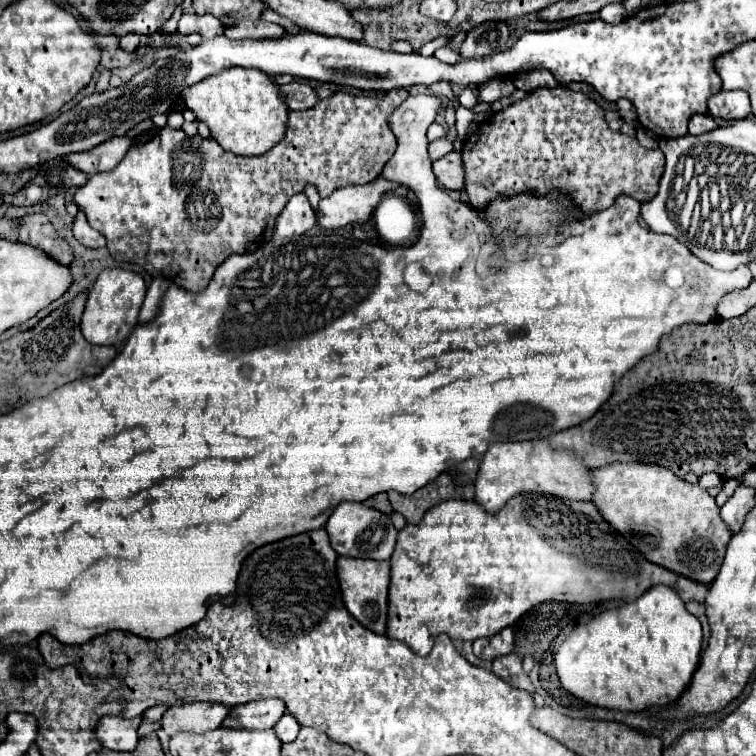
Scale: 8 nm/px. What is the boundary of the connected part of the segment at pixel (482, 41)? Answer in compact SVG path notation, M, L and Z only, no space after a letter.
M481 23L471 29L461 45L461 57L485 57L507 43L511 29L505 23Z

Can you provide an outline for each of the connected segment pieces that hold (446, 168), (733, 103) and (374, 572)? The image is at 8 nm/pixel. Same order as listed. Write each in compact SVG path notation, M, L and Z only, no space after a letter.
M451 151L445 157L437 159L433 163L433 173L445 189L453 189L453 191L465 189L465 171L461 161L461 151Z
M719 91L708 101L709 114L721 121L737 121L751 115L749 95L745 91Z
M337 557L337 579L347 611L367 629L383 635L387 623L387 589L389 589L389 561Z

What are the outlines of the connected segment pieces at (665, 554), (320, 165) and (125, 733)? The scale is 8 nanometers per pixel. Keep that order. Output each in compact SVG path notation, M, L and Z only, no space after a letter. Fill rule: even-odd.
M615 463L595 469L593 481L597 487L593 503L651 563L703 585L717 577L733 533L723 523L719 505L703 487L645 463Z
M391 89L385 93L385 97L377 99L377 97L357 97L357 95L347 95L347 93L335 93L333 97L329 99L321 99L313 109L305 109L305 111L291 111L289 113L289 125L287 125L287 133L283 137L281 143L277 143L269 153L265 155L259 155L259 157L239 157L239 155L233 155L229 151L225 151L215 139L203 139L197 135L193 137L187 137L183 133L183 129L173 129L169 125L165 125L151 141L139 145L139 147L131 147L127 151L127 155L123 157L123 161L113 169L113 171L107 171L107 173L97 173L93 177L87 179L87 185L79 187L77 193L75 193L75 203L81 211L87 213L87 221L91 223L93 229L101 231L107 239L107 249L111 253L111 257L115 261L129 261L129 263L137 263L141 265L149 275L153 277L167 277L171 279L173 283L177 283L179 287L187 289L187 291L203 291L211 277L213 277L213 271L217 269L217 265L221 265L229 255L235 255L235 253L251 253L251 251L257 251L261 245L265 245L271 237L273 237L273 227L275 227L275 219L277 215L283 211L285 203L297 195L297 193L303 193L305 185L315 185L319 195L321 197L329 197L335 189L339 187L345 187L345 185L355 185L355 183L371 183L373 179L377 179L385 167L385 163L393 157L395 153L395 147L397 147L397 141L395 141L395 135L391 133L389 129L389 115L391 111L395 111L395 107L401 105L401 101L405 101L409 97L407 89Z
M105 715L99 719L95 727L95 735L105 749L131 751L139 741L139 735L137 735L139 723L141 723L141 717L123 719L121 715Z

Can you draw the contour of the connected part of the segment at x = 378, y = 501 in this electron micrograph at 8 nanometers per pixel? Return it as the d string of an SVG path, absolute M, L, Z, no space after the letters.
M383 493L383 495L375 495L375 497L367 499L363 505L373 507L373 509L377 509L377 511L381 511L381 513L387 513L387 515L391 515L391 513L393 513L393 507L391 507L391 503L389 503L389 499L387 499L387 495L385 495L385 493Z

